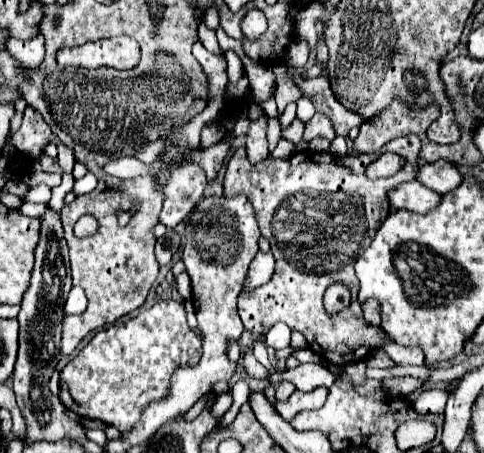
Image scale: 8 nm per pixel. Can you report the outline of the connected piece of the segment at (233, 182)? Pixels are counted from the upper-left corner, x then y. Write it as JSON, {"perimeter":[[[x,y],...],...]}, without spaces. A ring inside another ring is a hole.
{"perimeter":[[[412,134],[392,140],[372,154],[362,152],[356,156],[304,150],[286,160],[266,158],[264,162],[250,164],[244,146],[232,154],[226,166],[224,194],[246,196],[250,200],[260,232],[270,242],[276,258],[272,280],[266,286],[256,288],[252,294],[238,296],[238,312],[246,330],[264,336],[276,322],[284,322],[292,330],[300,330],[310,348],[336,366],[362,360],[368,352],[380,348],[386,334],[378,326],[366,324],[362,318],[362,308],[356,300],[358,278],[354,274],[354,262],[370,246],[376,230],[388,216],[388,192],[404,182],[416,180],[420,170],[420,148],[420,138]],[[388,150],[400,154],[406,160],[406,166],[390,178],[368,180],[366,166],[378,154]],[[342,210],[344,228],[338,228],[338,216]],[[334,282],[344,282],[350,288],[352,302],[346,310],[328,314],[322,296]]]}

